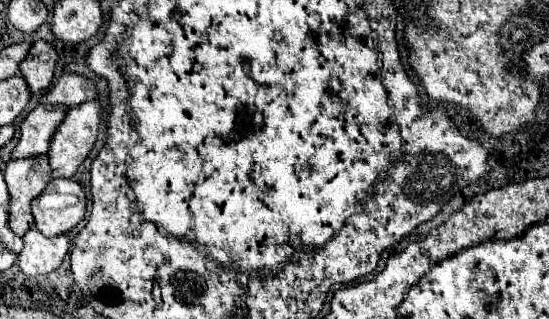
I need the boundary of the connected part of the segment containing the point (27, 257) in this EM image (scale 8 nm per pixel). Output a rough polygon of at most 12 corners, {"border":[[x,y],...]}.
{"border":[[36,227],[22,239],[18,265],[26,275],[56,271],[68,235],[46,237]]}

